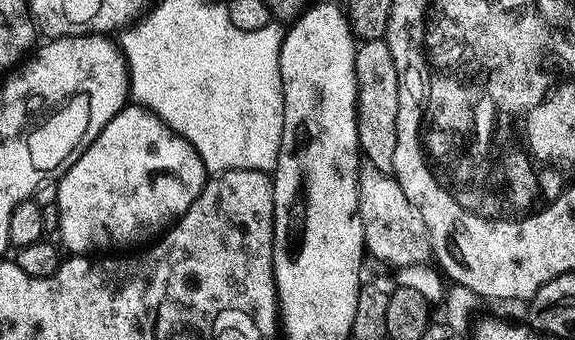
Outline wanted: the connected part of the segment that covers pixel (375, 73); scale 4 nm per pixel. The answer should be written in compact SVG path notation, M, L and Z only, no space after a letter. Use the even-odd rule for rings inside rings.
M386 40L358 42L356 85L358 87L357 131L362 156L366 164L390 174L393 170L393 154L397 152L399 72L393 63L393 51L389 51Z

